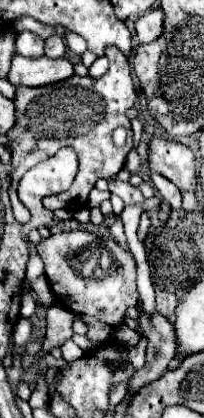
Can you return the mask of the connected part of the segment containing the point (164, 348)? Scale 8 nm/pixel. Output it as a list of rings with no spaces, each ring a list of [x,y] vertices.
[[[154,317],[152,323],[148,323],[146,319],[140,319],[140,327],[144,327],[144,337],[148,339],[148,349],[146,349],[146,365],[142,369],[138,369],[132,379],[128,381],[128,393],[124,397],[124,401],[130,401],[140,387],[156,381],[160,377],[160,373],[166,373],[170,359],[174,357],[176,351],[176,337],[174,337],[174,329],[172,323],[158,323],[158,317]]]

